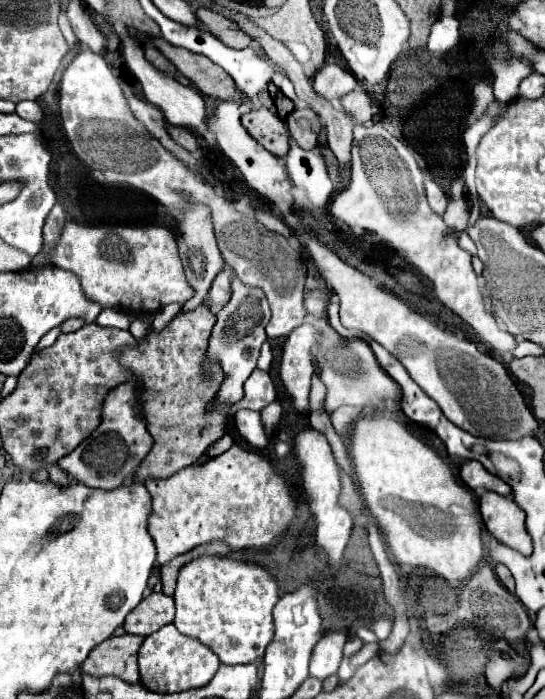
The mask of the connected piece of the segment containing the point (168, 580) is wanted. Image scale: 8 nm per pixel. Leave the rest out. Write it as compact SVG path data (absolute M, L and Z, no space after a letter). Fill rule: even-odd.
M212 542L212 544L198 546L198 548L194 548L194 550L186 552L186 554L182 554L182 556L178 556L178 558L174 558L172 562L164 564L164 566L160 568L160 578L162 578L162 584L164 584L162 592L172 596L174 590L176 590L176 580L178 580L178 572L180 572L180 568L182 568L184 564L188 564L190 560L198 558L198 556L208 556L208 554L210 554L210 546L220 546L220 542Z

